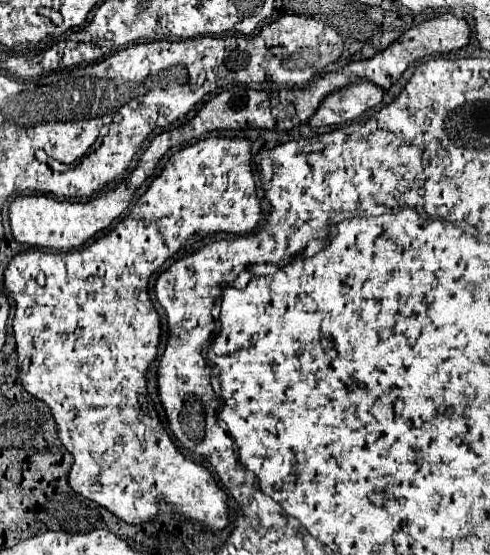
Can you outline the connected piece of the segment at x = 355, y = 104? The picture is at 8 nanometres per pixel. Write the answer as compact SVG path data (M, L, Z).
M368 80L342 88L342 92L330 94L308 120L310 126L340 126L356 120L366 110L374 108L382 100L384 90Z

